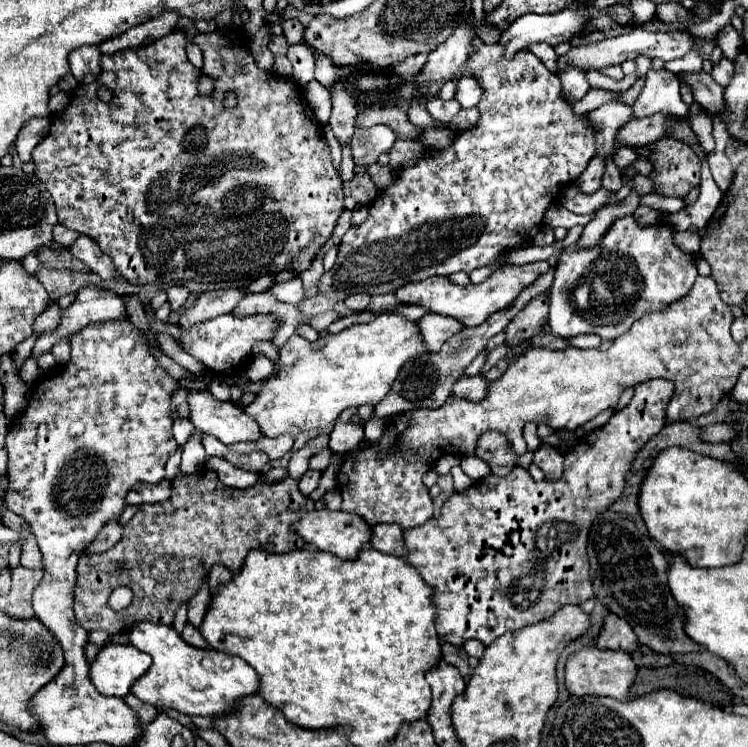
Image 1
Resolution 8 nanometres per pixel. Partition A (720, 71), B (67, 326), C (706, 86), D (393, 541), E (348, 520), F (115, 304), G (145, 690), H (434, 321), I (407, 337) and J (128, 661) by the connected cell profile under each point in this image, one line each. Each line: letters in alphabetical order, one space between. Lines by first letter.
A
B F
C
D
E
G
H
I
J

